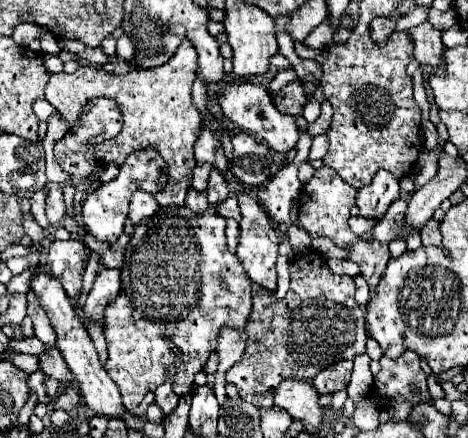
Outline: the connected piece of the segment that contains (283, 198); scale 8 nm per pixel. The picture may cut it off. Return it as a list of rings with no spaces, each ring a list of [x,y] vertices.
[[[295,157],[293,163],[281,169],[281,179],[271,179],[267,183],[267,189],[259,191],[259,199],[263,201],[263,207],[267,209],[267,215],[273,219],[273,223],[289,221],[291,201],[299,197],[303,187],[297,179],[297,167],[301,165],[301,161],[307,161],[307,159]]]

